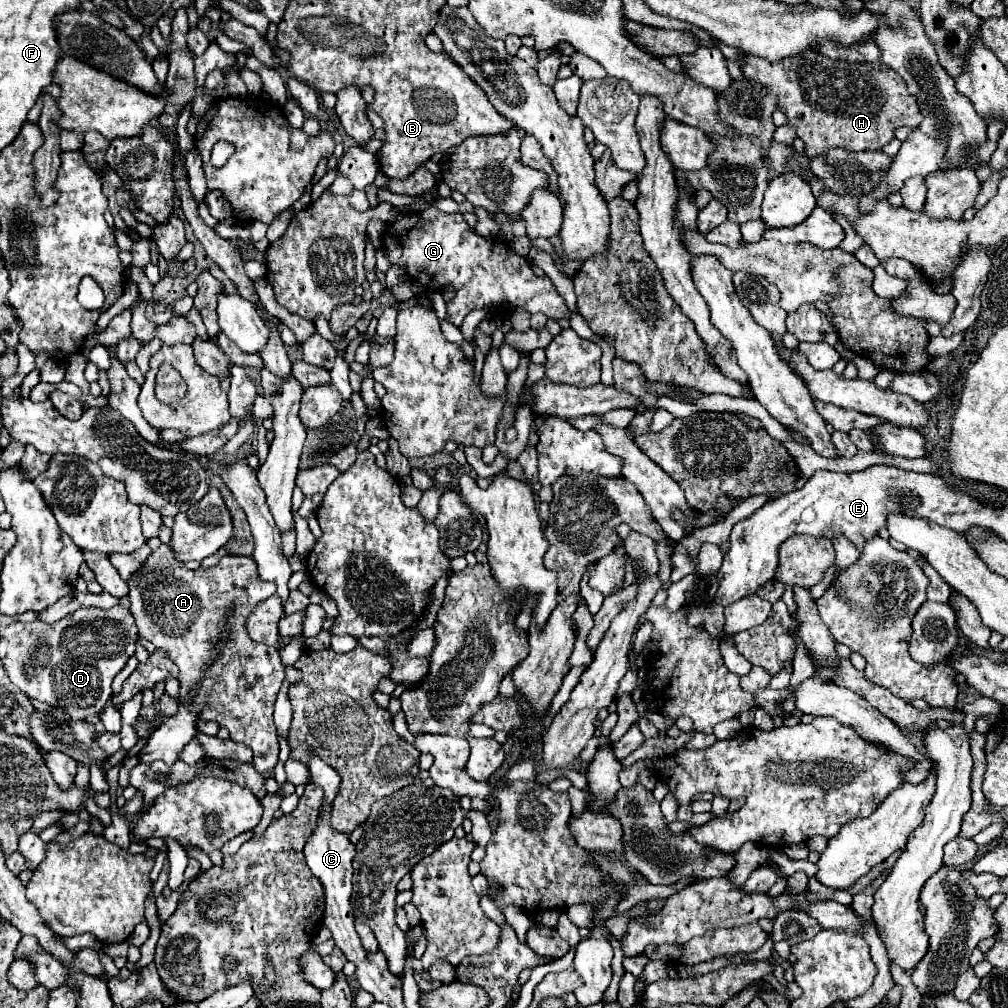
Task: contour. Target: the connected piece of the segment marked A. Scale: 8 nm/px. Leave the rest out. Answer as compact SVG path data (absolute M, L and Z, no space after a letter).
M222 556L218 564L210 568L186 570L184 566L150 572L130 586L130 612L138 626L138 636L150 640L158 650L178 666L180 702L196 720L214 720L230 732L230 738L246 744L252 752L252 766L258 772L274 770L278 762L278 732L272 722L274 700L284 682L282 662L276 648L250 640L246 632L246 620L256 610L258 602L274 594L274 584L260 580L258 564L252 556Z

